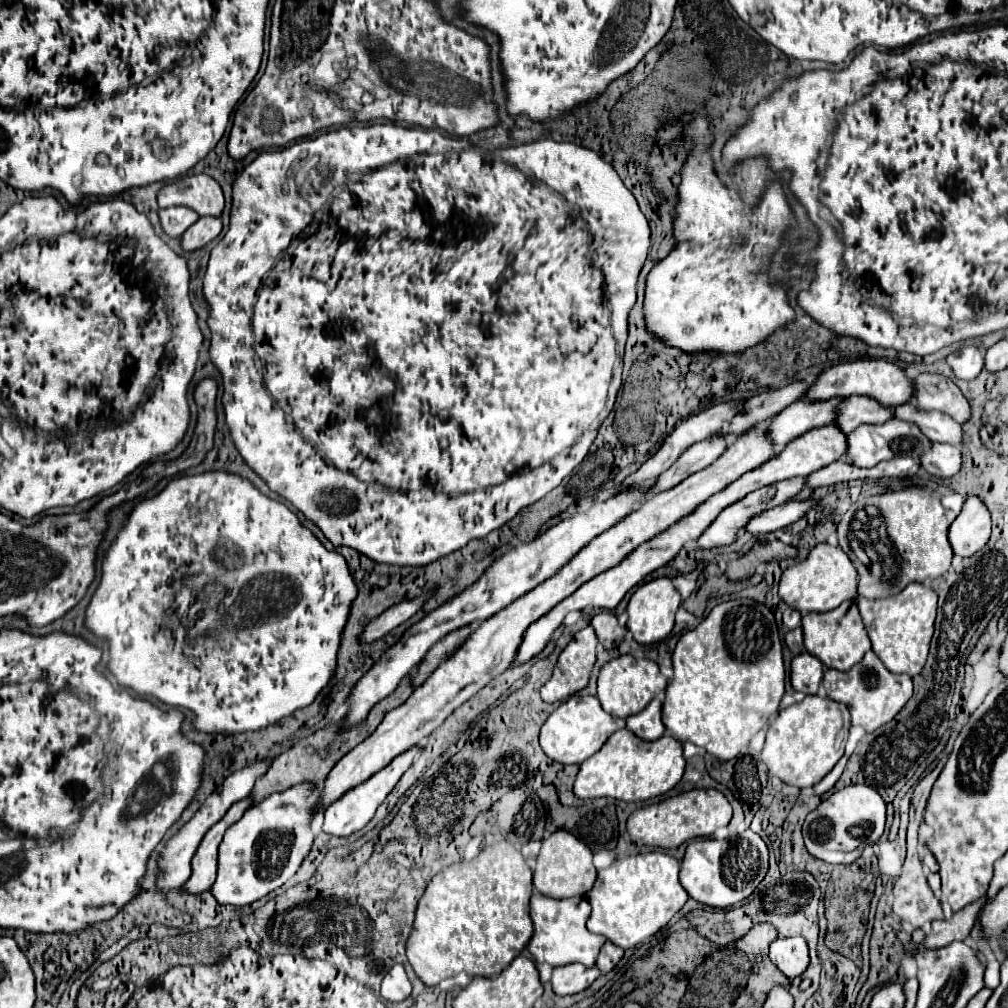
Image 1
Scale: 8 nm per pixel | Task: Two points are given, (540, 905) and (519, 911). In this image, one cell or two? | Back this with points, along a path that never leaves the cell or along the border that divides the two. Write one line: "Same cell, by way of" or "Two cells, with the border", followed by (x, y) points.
Two cells, with the border (526, 949), (526, 946), (529, 944), (529, 941), (531, 940), (531, 937), (534, 933), (533, 922), (530, 916), (530, 898), (534, 890)

